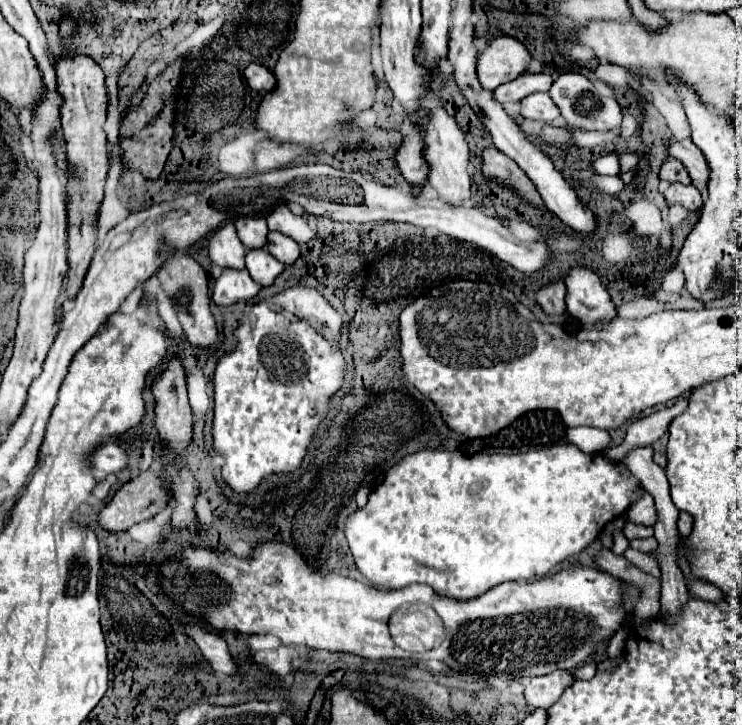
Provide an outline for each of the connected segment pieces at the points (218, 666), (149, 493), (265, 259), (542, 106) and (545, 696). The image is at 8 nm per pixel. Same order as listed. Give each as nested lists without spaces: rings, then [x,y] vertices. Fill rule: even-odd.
[[[184,624],[184,628],[186,628],[186,634],[190,634],[190,638],[200,648],[206,662],[210,662],[214,672],[222,672],[228,676],[238,674],[238,664],[234,662],[230,650],[228,650],[228,644],[220,634],[208,632],[198,624]]]
[[[156,452],[150,470],[140,472],[134,480],[130,480],[128,484],[124,484],[116,492],[116,496],[98,514],[98,526],[100,528],[110,530],[110,532],[122,532],[122,530],[132,528],[138,522],[144,522],[144,520],[156,516],[166,506],[166,490],[162,490],[162,482],[158,482],[158,466],[160,464],[162,464],[162,454]]]
[[[254,248],[246,252],[246,270],[250,272],[252,280],[260,286],[270,286],[274,278],[284,270],[284,264],[278,262],[268,250]]]
[[[538,92],[522,100],[522,116],[540,122],[554,122],[556,118],[560,118],[560,110],[546,92]]]
[[[554,670],[546,676],[536,678],[522,678],[522,684],[526,686],[524,696],[526,702],[534,708],[550,708],[564,692],[566,686],[574,682],[574,676],[568,670]]]

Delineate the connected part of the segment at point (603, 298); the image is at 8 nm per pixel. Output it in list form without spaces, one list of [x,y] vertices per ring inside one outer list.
[[[590,268],[570,270],[564,276],[564,282],[568,290],[566,296],[568,312],[582,324],[584,330],[592,330],[616,318],[616,306],[610,294]]]

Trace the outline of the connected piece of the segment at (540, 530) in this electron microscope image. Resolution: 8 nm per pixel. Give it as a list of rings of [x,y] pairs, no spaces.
[[[570,442],[552,444],[548,448],[520,452],[520,454],[472,454],[466,456],[462,452],[446,452],[446,450],[420,450],[416,454],[406,454],[398,464],[390,468],[384,482],[370,494],[368,504],[362,510],[356,510],[346,520],[346,538],[350,544],[350,550],[354,554],[356,566],[360,572],[378,588],[404,588],[408,584],[420,582],[432,586],[438,594],[450,596],[450,598],[462,598],[470,600],[478,594],[484,594],[486,590],[508,582],[508,580],[530,580],[530,578],[542,578],[552,566],[566,562],[568,558],[578,556],[584,548],[588,548],[602,532],[602,528],[612,522],[614,518],[620,518],[626,514],[626,510],[638,500],[642,490],[642,484],[638,478],[630,474],[628,468],[624,468],[620,462],[608,460],[602,452],[586,454],[578,446]]]

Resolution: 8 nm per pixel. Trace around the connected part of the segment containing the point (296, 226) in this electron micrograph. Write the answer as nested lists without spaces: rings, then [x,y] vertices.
[[[278,204],[276,208],[272,208],[266,214],[266,222],[268,222],[270,230],[282,232],[282,234],[290,236],[292,240],[296,240],[298,244],[310,242],[314,238],[314,232],[306,224],[306,220],[302,216],[296,216],[286,204]]]

